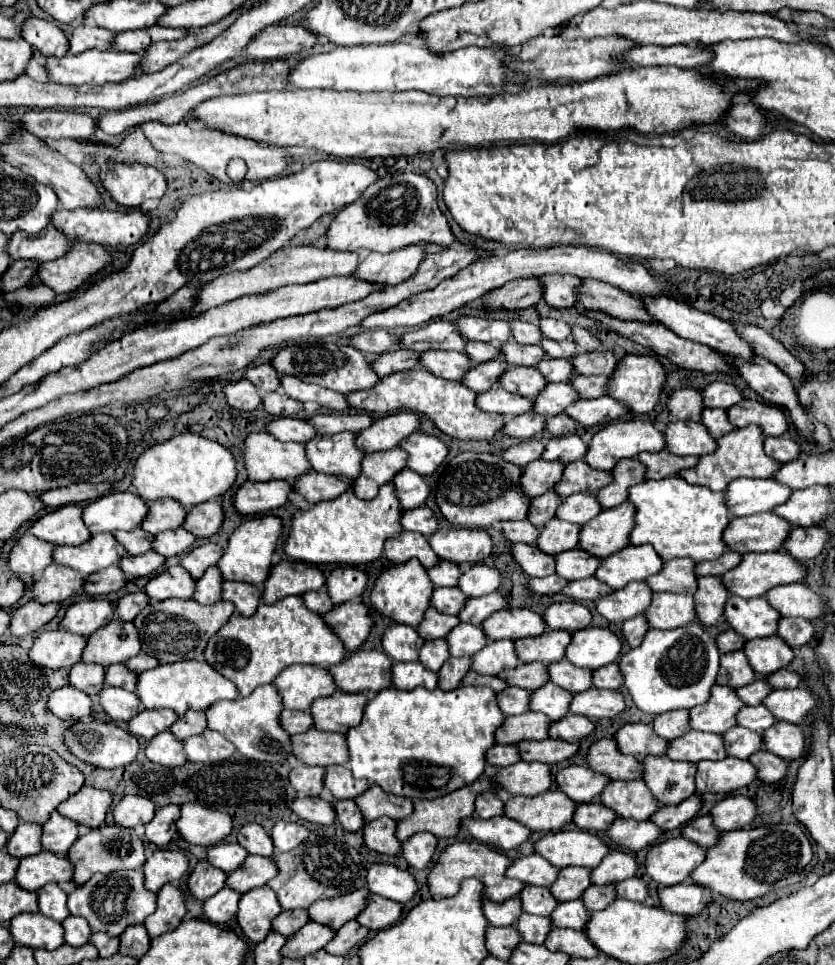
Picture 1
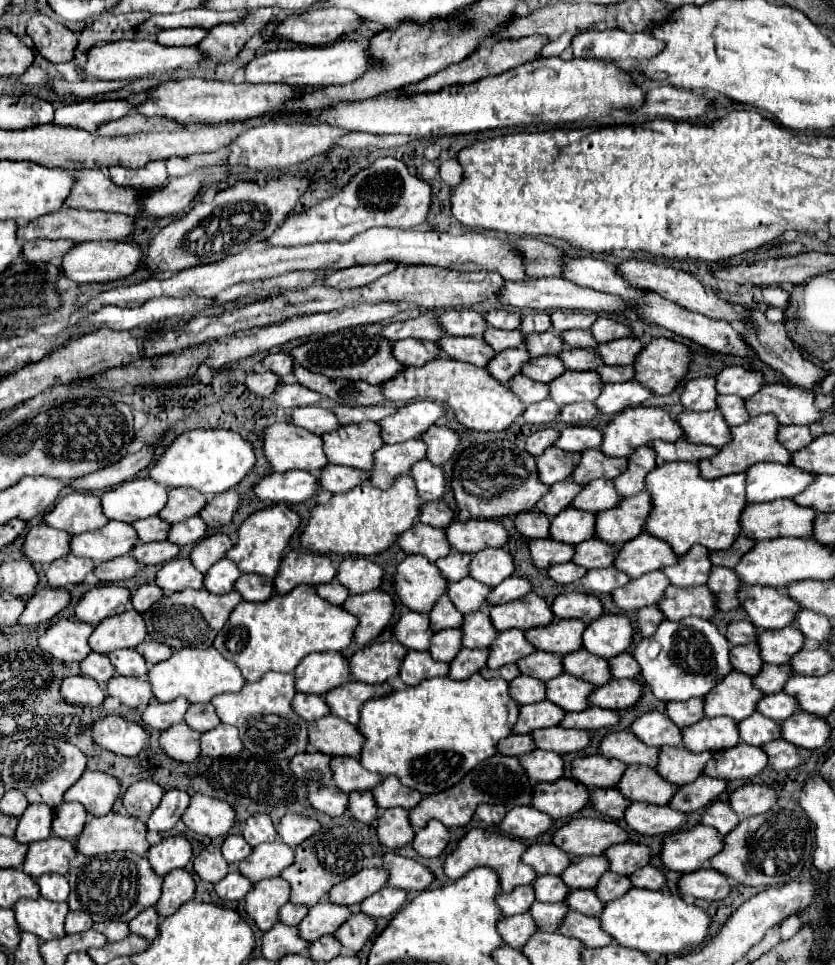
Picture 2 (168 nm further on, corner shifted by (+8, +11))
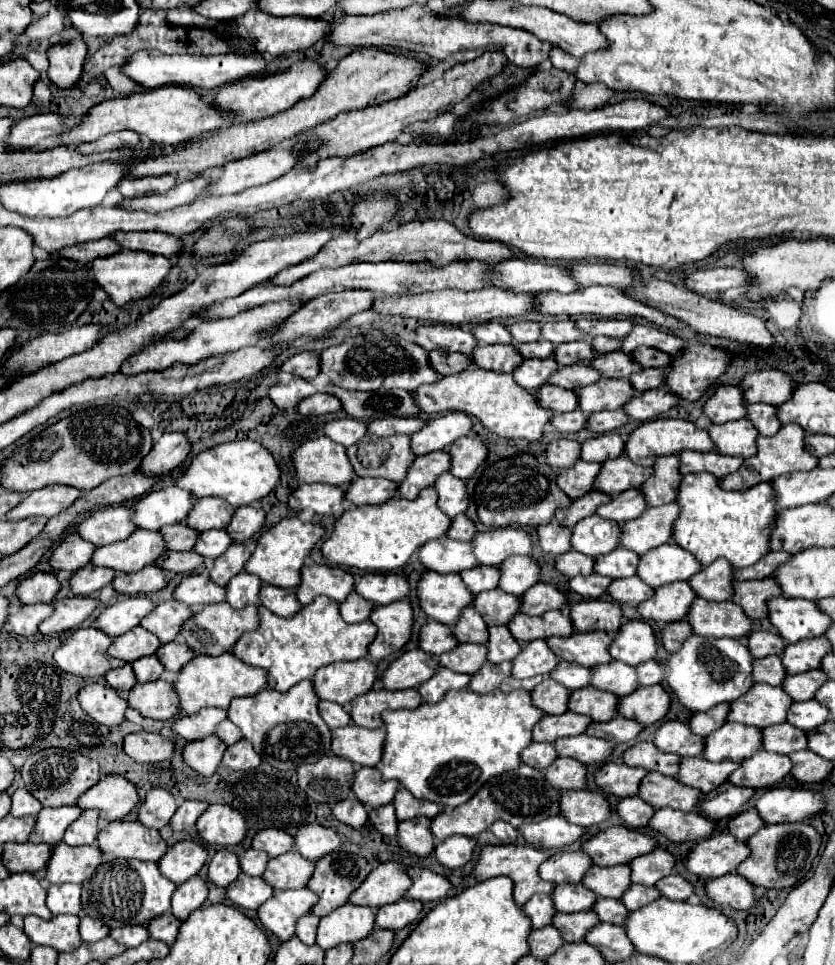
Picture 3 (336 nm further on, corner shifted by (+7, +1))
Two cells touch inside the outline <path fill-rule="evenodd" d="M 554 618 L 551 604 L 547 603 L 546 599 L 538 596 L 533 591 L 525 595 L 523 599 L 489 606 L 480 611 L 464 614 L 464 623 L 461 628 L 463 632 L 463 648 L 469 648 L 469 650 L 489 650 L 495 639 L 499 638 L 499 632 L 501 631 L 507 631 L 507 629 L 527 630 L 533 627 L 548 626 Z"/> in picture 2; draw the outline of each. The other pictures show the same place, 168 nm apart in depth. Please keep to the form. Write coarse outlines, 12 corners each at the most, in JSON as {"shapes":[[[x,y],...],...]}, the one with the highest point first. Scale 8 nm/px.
{"shapes":[[[546,599],[487,607],[498,632],[548,626],[555,616]],[[488,608],[464,614],[463,648],[489,650],[498,629]]]}

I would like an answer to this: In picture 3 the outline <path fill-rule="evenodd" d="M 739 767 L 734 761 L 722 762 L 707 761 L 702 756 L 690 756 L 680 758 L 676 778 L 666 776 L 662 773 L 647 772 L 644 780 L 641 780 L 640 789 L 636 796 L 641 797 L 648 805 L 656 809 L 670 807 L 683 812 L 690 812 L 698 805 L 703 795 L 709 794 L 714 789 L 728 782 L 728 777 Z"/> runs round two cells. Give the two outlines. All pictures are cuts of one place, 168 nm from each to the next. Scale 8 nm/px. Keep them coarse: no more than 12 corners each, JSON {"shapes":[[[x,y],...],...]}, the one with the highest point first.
{"shapes":[[[680,758],[677,781],[703,795],[728,782],[734,761]],[[647,772],[636,796],[654,810],[690,812],[703,794],[662,773]]]}

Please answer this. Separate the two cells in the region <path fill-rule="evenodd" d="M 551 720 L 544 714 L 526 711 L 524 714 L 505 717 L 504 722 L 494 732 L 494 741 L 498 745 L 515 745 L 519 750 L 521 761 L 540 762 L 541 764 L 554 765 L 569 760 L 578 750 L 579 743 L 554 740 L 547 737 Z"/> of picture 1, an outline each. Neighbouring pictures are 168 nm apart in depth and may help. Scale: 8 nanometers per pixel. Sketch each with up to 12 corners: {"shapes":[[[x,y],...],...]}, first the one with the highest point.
{"shapes":[[[526,711],[505,717],[494,732],[498,745],[541,741],[551,720]],[[517,742],[521,761],[554,765],[569,760],[579,743]]]}

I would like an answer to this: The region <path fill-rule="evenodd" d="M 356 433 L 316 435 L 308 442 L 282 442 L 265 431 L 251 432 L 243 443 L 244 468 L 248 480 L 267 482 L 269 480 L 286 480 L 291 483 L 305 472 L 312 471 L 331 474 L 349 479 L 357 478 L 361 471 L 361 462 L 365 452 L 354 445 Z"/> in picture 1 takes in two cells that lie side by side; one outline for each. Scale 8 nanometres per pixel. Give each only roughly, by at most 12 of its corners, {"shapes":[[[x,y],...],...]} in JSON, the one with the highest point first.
{"shapes":[[[248,433],[244,468],[251,481],[291,483],[313,469],[304,443]],[[356,433],[304,443],[315,472],[357,478],[365,452]]]}

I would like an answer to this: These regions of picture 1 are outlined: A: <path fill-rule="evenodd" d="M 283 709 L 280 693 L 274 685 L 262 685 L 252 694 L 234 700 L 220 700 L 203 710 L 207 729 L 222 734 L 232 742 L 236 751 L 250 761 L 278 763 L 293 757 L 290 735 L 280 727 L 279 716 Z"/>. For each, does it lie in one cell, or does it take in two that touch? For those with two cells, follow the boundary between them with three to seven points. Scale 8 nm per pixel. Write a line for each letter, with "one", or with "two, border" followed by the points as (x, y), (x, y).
A: one

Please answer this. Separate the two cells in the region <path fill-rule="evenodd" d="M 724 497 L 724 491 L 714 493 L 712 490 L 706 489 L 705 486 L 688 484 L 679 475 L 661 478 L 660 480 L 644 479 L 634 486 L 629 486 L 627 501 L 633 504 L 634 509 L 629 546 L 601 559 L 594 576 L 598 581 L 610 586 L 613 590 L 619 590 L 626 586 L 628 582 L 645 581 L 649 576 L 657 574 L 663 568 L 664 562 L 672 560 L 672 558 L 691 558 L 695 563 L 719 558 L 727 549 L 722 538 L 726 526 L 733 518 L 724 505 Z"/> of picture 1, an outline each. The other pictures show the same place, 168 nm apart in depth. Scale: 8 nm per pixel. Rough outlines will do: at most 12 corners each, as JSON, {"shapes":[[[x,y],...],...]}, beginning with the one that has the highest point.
{"shapes":[[[670,476],[629,486],[629,545],[719,558],[724,491]],[[652,545],[601,559],[594,576],[613,590],[645,581],[663,565]]]}

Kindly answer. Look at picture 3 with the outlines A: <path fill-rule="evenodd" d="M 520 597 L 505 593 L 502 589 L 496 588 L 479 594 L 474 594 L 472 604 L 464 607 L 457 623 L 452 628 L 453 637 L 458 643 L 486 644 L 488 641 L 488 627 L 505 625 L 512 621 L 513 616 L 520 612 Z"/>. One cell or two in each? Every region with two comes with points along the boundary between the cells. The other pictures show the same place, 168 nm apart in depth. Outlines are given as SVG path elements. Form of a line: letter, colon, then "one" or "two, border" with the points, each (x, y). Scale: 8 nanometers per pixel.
A: two, border (470, 606), (479, 613), (488, 626)

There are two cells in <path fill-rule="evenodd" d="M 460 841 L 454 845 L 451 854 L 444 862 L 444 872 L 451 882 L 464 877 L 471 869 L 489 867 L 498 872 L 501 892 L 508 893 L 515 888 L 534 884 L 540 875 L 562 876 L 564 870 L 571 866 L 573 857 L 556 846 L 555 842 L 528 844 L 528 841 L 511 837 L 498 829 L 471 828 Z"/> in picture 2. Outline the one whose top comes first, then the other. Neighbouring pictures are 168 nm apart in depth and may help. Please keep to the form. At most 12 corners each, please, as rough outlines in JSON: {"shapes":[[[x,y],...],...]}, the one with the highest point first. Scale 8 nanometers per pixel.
{"shapes":[[[471,828],[444,862],[451,882],[498,872],[501,892],[534,884],[528,841]],[[555,842],[535,843],[523,862],[536,874],[562,876],[573,857]]]}

